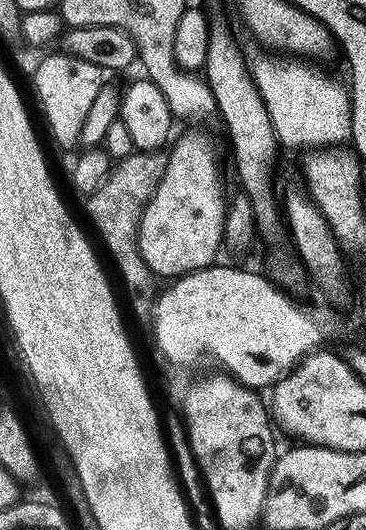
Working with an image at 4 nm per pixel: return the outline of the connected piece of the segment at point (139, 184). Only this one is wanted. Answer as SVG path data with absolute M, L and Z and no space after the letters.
M132 151L130 156L118 161L110 169L106 180L91 195L86 197L87 216L93 227L99 231L119 276L123 279L123 288L131 299L131 308L139 316L150 317L155 306L157 295L157 277L145 266L145 258L139 253L139 223L145 206L153 198L161 178L165 174L167 157L162 151Z

